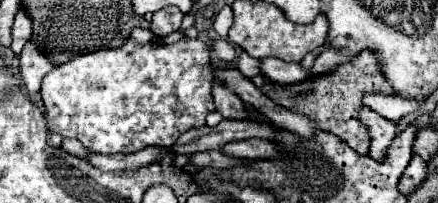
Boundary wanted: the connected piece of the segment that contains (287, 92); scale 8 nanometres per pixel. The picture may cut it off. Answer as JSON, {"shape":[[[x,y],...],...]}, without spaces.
{"shape":[[[362,51],[354,61],[342,63],[334,73],[316,75],[316,77],[310,77],[296,85],[276,85],[276,83],[266,81],[266,85],[262,87],[262,93],[268,95],[276,105],[286,107],[290,111],[298,111],[300,115],[306,115],[308,119],[314,119],[322,131],[338,135],[354,151],[358,151],[358,155],[368,155],[370,135],[356,117],[358,109],[362,107],[362,95],[366,91],[382,93],[382,95],[394,93],[378,69],[380,69],[380,65],[378,65],[376,57],[370,51]]]}

